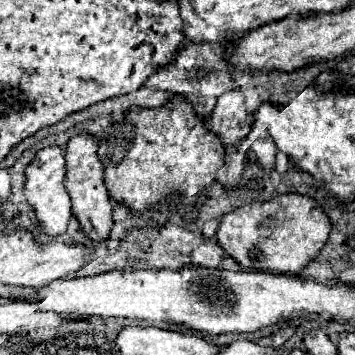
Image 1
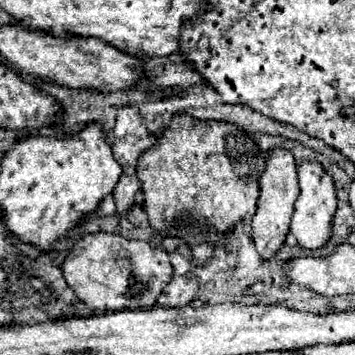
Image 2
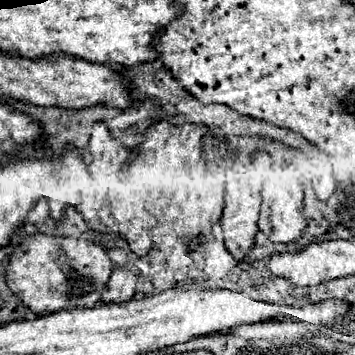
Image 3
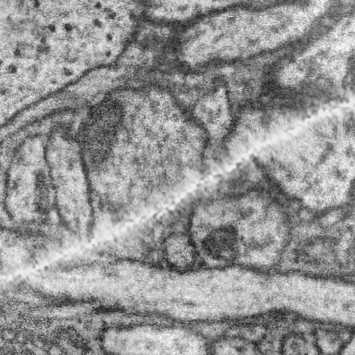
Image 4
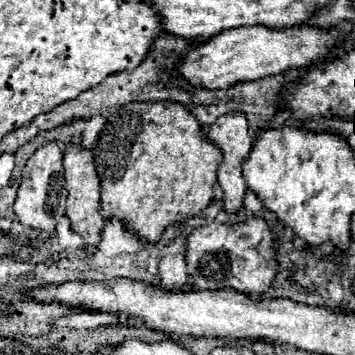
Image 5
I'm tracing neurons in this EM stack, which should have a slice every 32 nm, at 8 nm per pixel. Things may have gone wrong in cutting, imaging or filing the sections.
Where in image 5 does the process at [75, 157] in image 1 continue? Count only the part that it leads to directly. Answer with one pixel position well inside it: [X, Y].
[84, 187]

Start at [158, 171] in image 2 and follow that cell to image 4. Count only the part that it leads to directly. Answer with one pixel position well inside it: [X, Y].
[141, 153]

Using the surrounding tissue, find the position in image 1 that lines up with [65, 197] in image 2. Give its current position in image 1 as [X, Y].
[324, 159]

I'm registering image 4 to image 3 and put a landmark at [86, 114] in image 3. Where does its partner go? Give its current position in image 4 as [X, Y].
[229, 64]

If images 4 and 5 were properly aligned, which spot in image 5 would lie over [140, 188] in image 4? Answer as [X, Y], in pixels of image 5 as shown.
[152, 197]

